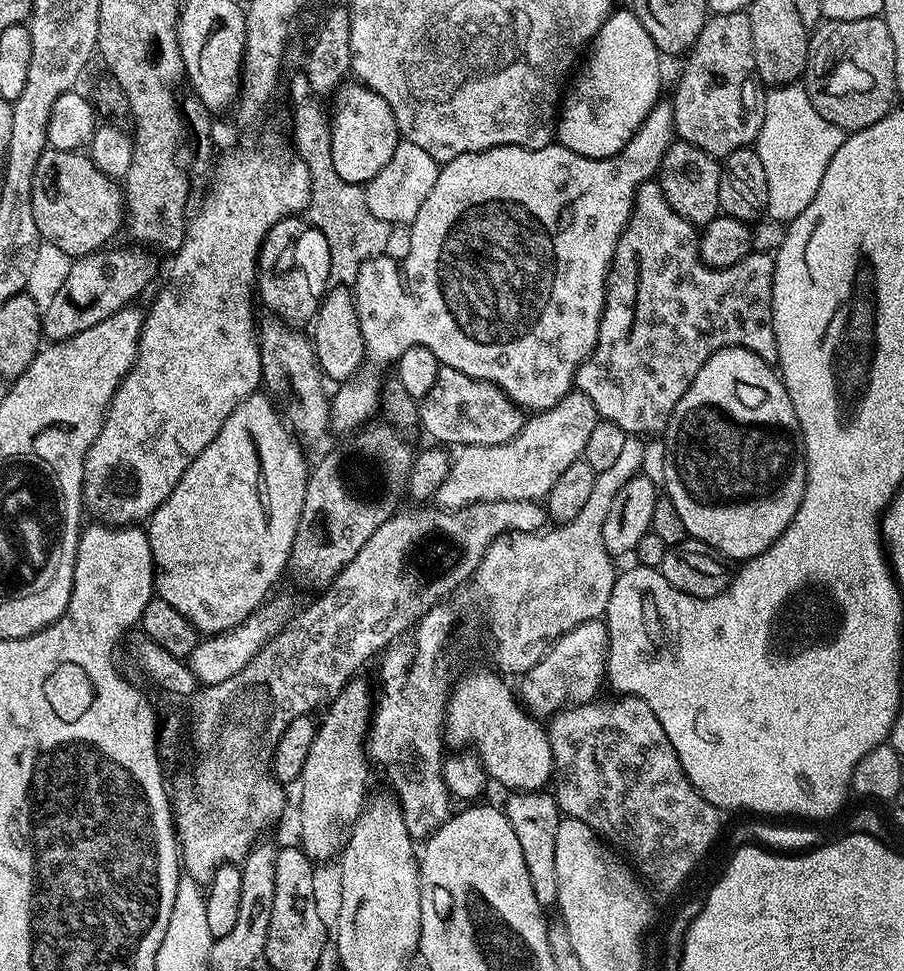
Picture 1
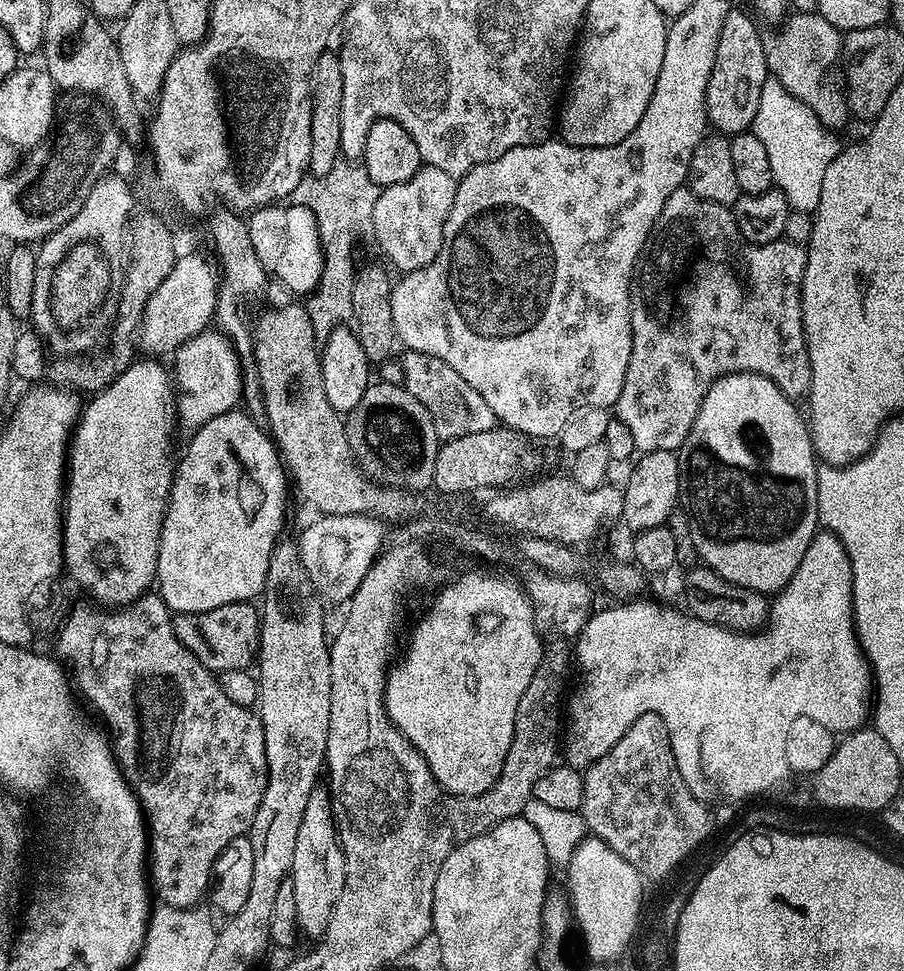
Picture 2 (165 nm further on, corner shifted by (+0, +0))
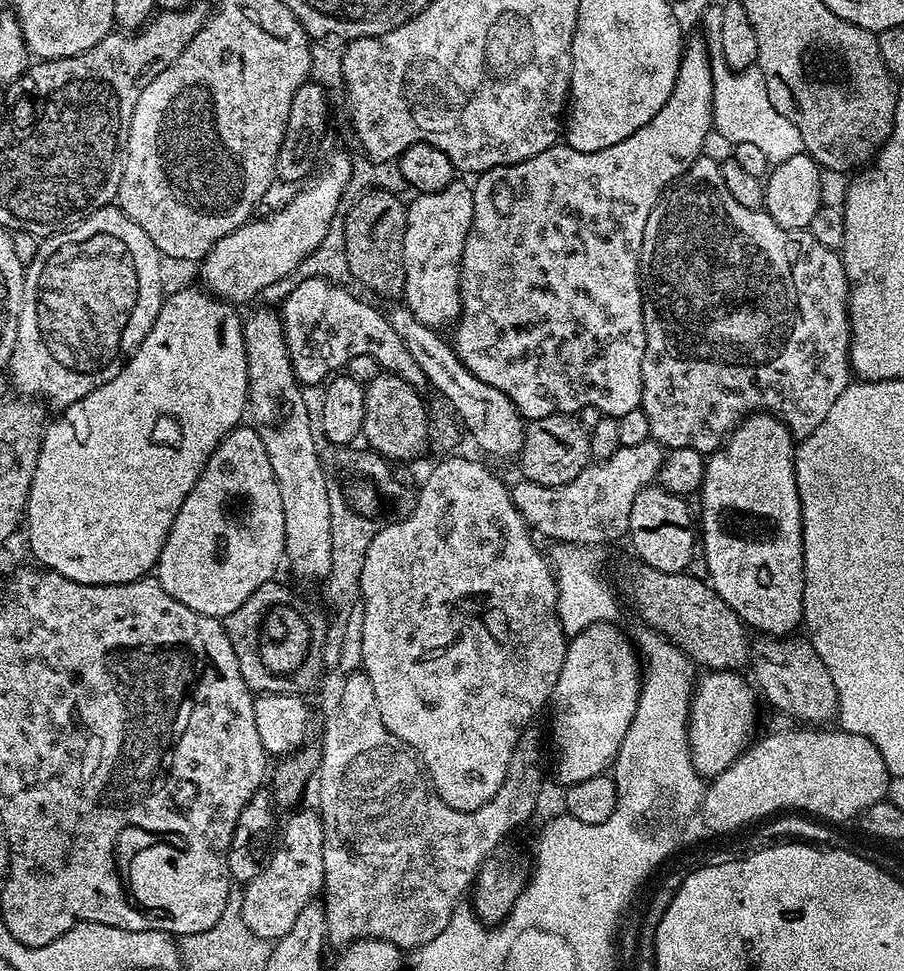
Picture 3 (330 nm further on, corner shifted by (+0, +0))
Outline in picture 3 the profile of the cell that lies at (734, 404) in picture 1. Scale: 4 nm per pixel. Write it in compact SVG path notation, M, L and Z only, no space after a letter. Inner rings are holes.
M754 412L744 417L736 429L728 435L723 445L707 457L704 466L702 486L698 493L700 512L698 508L698 532L702 537L702 551L708 567L708 580L712 589L724 599L726 606L740 615L741 620L753 633L765 636L786 636L795 633L801 627L804 619L804 547L802 546L802 516L800 514L800 499L796 490L796 450L798 444L792 432L786 425L767 412Z

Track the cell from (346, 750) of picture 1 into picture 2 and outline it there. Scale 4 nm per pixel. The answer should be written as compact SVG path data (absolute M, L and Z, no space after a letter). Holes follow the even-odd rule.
M318 786L306 801L306 810L302 813L302 826L298 826L298 838L294 842L294 862L290 873L290 883L294 894L294 910L296 911L296 927L311 938L318 938L326 930L326 922L330 922L332 908L338 906L338 897L342 895L342 886L346 882L346 862L340 849L340 839L336 833L336 823L332 817L332 798L324 786Z

